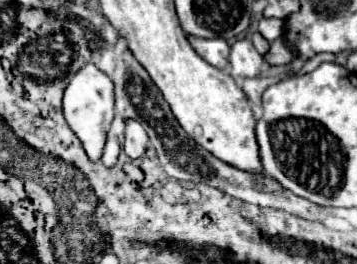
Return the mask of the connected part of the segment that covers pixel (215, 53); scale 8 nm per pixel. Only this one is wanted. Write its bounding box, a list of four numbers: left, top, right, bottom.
[187,36,229,70]

